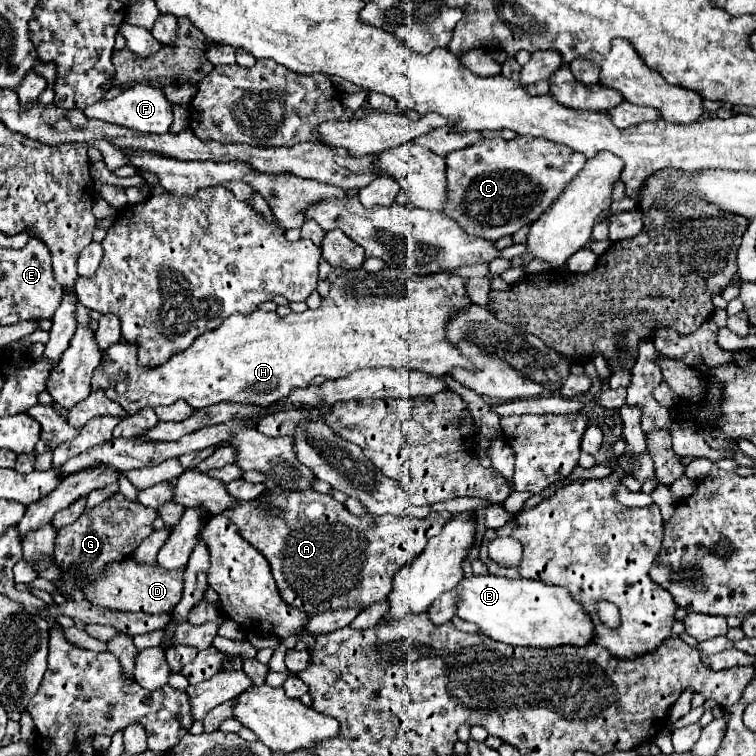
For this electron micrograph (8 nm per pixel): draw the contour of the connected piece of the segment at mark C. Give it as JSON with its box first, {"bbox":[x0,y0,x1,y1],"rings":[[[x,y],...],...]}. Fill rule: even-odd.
{"bbox":[442,136,586,242],"rings":[[[516,136],[514,140],[482,140],[446,156],[448,186],[442,212],[456,220],[466,234],[496,242],[502,236],[534,224],[578,172],[584,170],[586,162],[584,154],[542,138]]]}

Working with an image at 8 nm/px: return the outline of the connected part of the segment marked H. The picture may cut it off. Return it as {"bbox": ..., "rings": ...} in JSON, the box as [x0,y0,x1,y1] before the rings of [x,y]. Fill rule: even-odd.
{"bbox":[94,268,470,414],"rings":[[[362,268],[344,272],[332,282],[330,294],[322,300],[318,310],[304,310],[300,314],[290,312],[288,316],[278,316],[276,312],[256,310],[248,316],[232,314],[216,330],[198,336],[192,346],[184,352],[174,354],[168,362],[148,368],[138,364],[138,346],[132,342],[116,342],[104,352],[98,370],[94,370],[94,390],[106,390],[106,396],[118,404],[128,414],[136,414],[146,406],[166,406],[176,400],[188,402],[194,410],[206,408],[218,402],[254,404],[270,406],[272,402],[290,394],[292,388],[308,386],[316,376],[324,378],[346,378],[354,370],[362,368],[408,368],[424,374],[448,374],[452,366],[470,368],[470,362],[446,342],[446,322],[450,316],[470,304],[464,288],[464,278],[442,274],[428,276],[408,276],[396,268],[384,268],[380,272],[366,272]]]}

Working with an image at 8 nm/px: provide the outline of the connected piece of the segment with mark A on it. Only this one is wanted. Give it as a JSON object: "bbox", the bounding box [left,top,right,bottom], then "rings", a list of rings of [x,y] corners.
{"bbox":[226,488,450,616],"rings":[[[280,488],[266,490],[270,506],[282,510],[282,516],[270,518],[270,514],[258,512],[254,502],[238,502],[234,510],[226,510],[226,514],[236,526],[246,542],[250,542],[272,566],[272,574],[280,596],[286,604],[302,610],[308,616],[326,610],[340,608],[368,608],[380,600],[384,600],[392,590],[394,574],[404,565],[403,554],[410,554],[410,562],[424,550],[428,540],[442,532],[446,522],[450,522],[450,512],[432,512],[426,518],[414,516],[354,516],[344,504],[336,502],[328,494],[320,494],[314,490],[302,492],[286,492]]]}

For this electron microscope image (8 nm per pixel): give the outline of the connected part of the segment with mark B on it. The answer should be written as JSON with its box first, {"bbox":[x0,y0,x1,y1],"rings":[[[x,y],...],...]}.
{"bbox":[456,576,592,648],"rings":[[[464,576],[460,588],[456,588],[456,616],[468,620],[480,628],[480,634],[494,638],[496,642],[504,642],[510,646],[534,646],[534,648],[554,648],[562,644],[586,646],[592,642],[592,624],[588,614],[582,610],[572,596],[558,586],[544,584],[532,578],[506,578],[506,576]]]}

